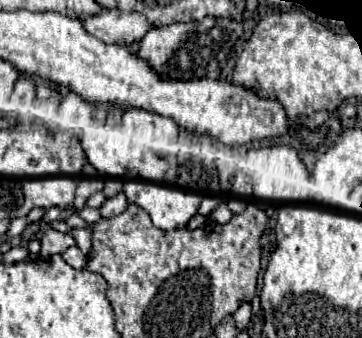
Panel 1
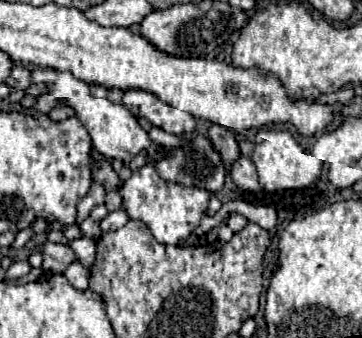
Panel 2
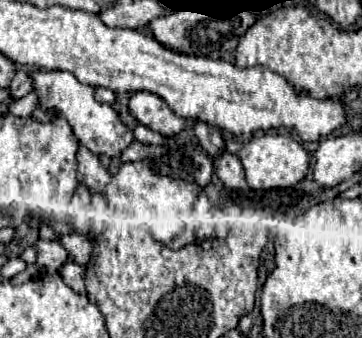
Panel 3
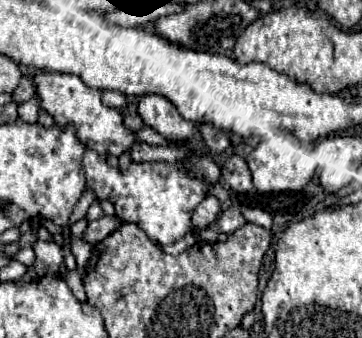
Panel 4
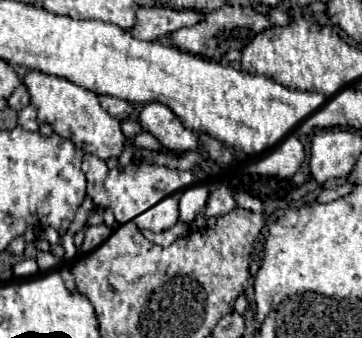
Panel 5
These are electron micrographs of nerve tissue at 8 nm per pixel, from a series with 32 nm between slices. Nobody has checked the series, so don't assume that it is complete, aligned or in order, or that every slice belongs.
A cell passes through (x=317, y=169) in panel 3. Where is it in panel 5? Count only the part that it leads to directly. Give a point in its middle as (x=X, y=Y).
(x=333, y=155)

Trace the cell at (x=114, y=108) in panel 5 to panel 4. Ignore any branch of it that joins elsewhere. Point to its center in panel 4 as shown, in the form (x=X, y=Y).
(x=116, y=100)

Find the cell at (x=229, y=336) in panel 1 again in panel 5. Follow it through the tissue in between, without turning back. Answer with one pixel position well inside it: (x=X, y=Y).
(x=231, y=327)

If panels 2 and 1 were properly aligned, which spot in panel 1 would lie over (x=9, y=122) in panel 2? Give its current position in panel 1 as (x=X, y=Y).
(x=3, y=141)

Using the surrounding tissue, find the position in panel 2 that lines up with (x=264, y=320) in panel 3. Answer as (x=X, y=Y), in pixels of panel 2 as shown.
(x=269, y=322)

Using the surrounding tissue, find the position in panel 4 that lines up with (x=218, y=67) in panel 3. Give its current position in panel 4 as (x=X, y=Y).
(x=218, y=65)

